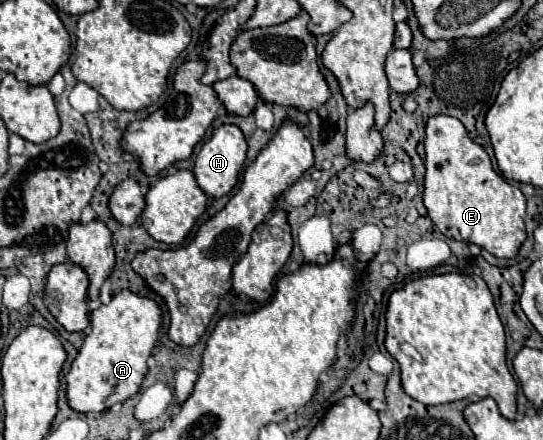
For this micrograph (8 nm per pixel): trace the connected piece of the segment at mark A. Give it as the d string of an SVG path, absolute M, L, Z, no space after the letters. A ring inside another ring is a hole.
M121 291L113 295L107 305L89 313L91 331L65 373L67 383L67 403L73 411L89 415L103 413L115 403L127 401L141 389L143 377L147 373L147 359L151 357L153 345L159 337L161 313L153 299L143 299L131 291Z

